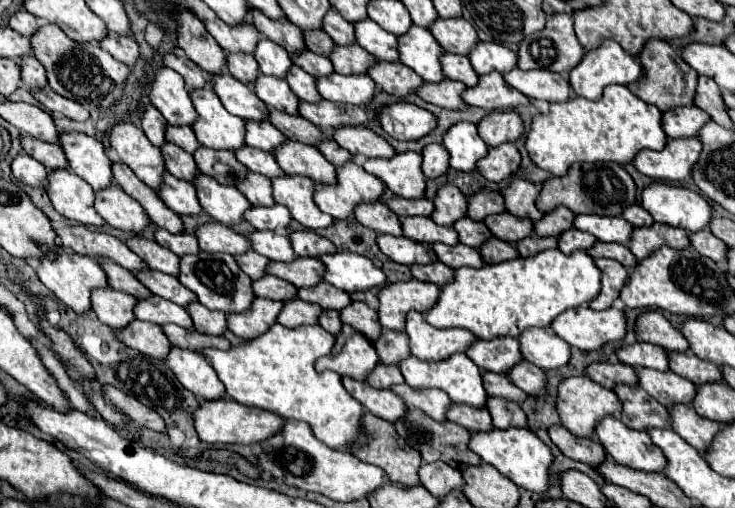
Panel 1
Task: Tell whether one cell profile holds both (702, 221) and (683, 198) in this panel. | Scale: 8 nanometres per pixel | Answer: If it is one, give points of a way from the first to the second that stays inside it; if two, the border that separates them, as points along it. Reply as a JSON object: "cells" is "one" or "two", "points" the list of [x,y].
{"cells":"one","points":[[695,209]]}

